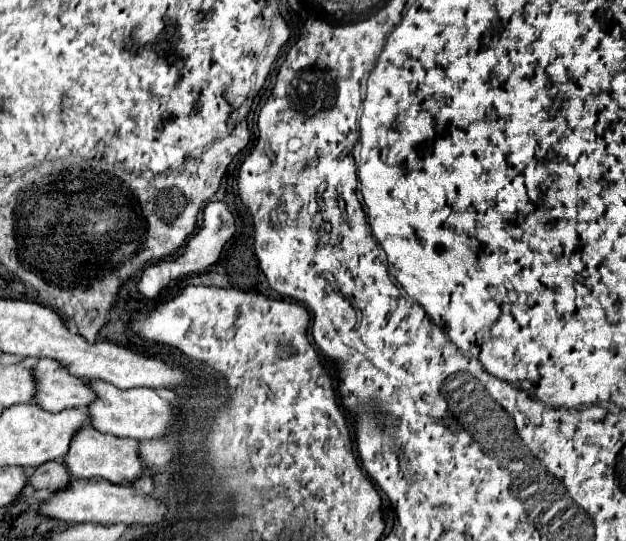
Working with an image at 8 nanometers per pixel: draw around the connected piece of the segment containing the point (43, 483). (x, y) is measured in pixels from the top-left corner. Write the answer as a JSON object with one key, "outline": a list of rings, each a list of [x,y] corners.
{"outline":[[[58,461],[44,463],[30,477],[30,485],[34,485],[36,489],[52,489],[52,491],[64,491],[70,481],[72,477],[68,469],[64,467],[64,463],[58,463]]]}

